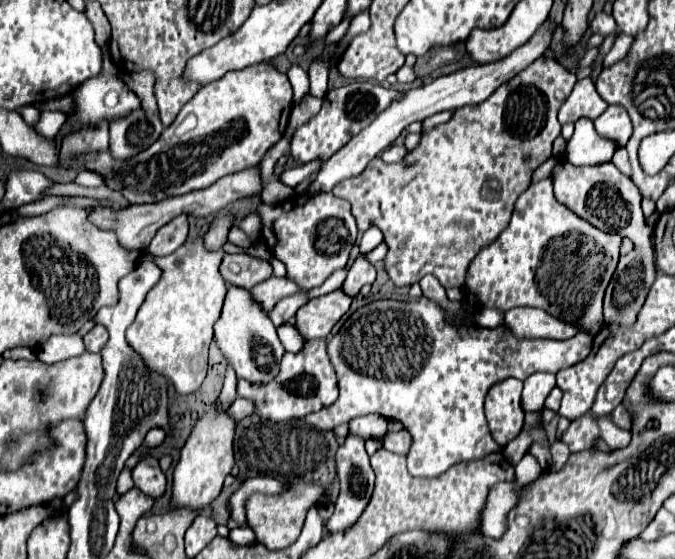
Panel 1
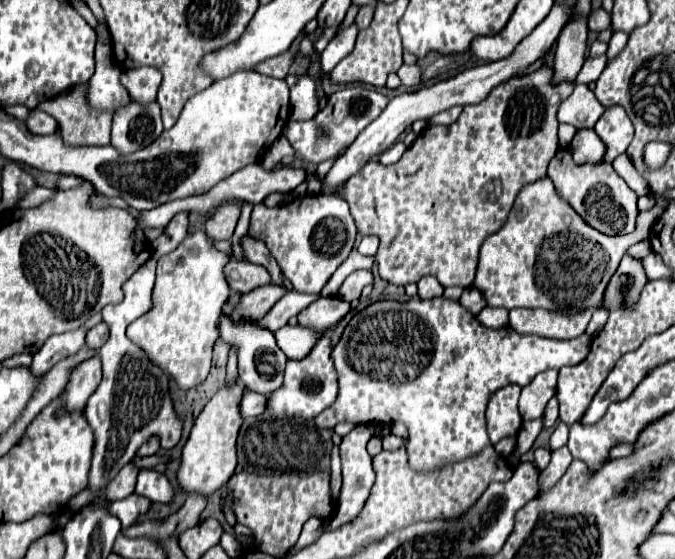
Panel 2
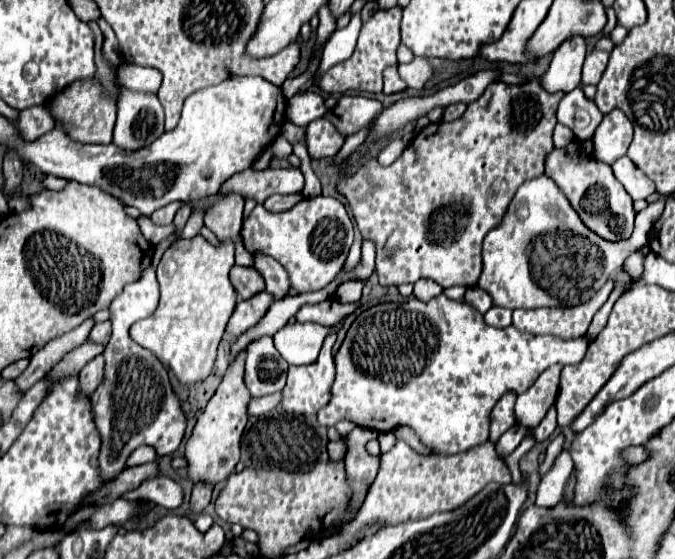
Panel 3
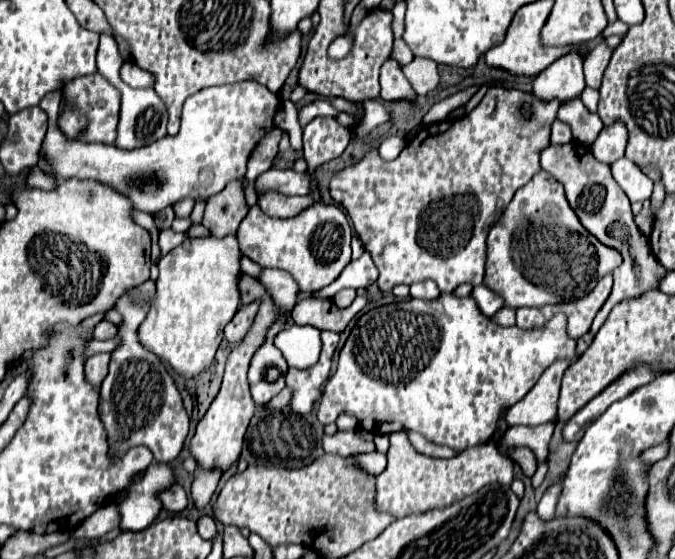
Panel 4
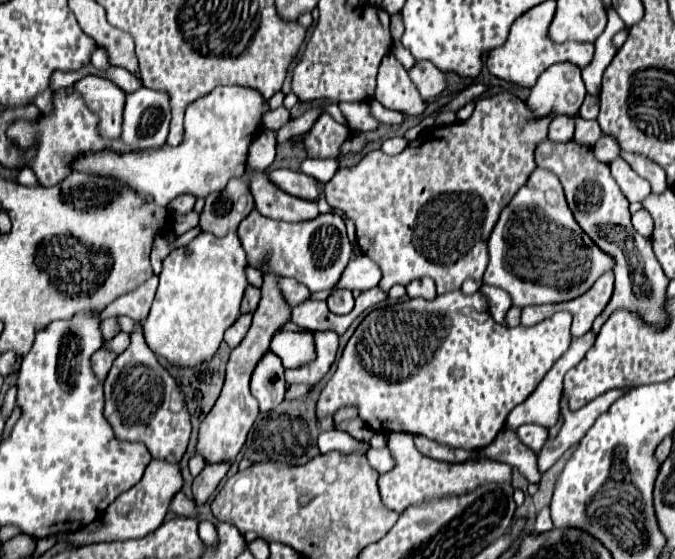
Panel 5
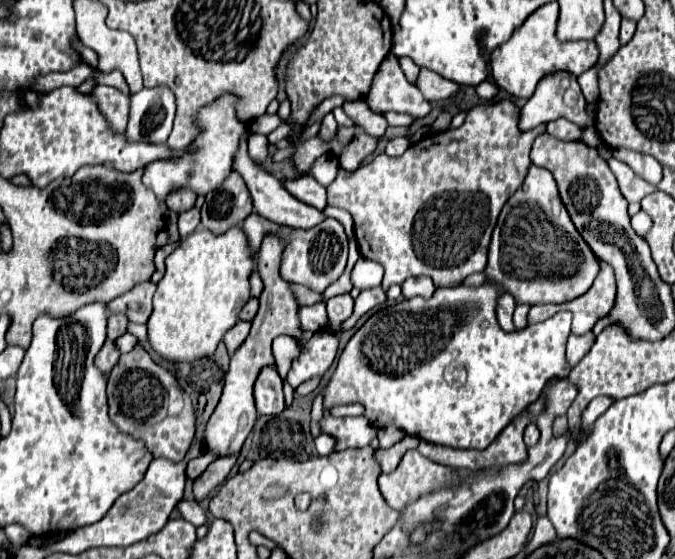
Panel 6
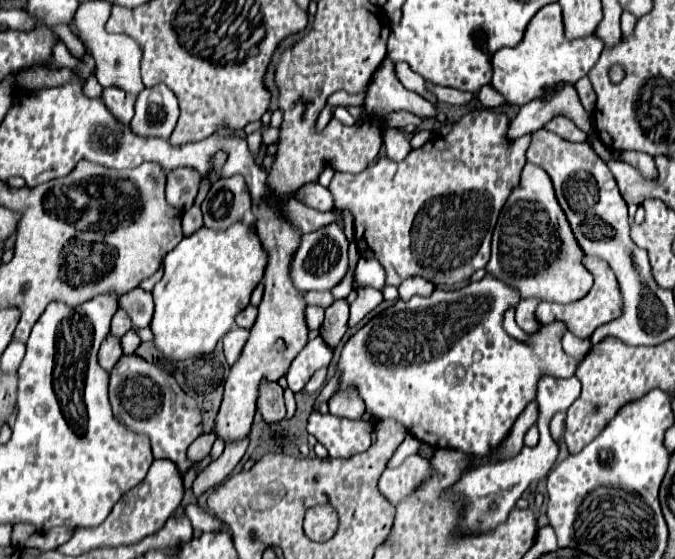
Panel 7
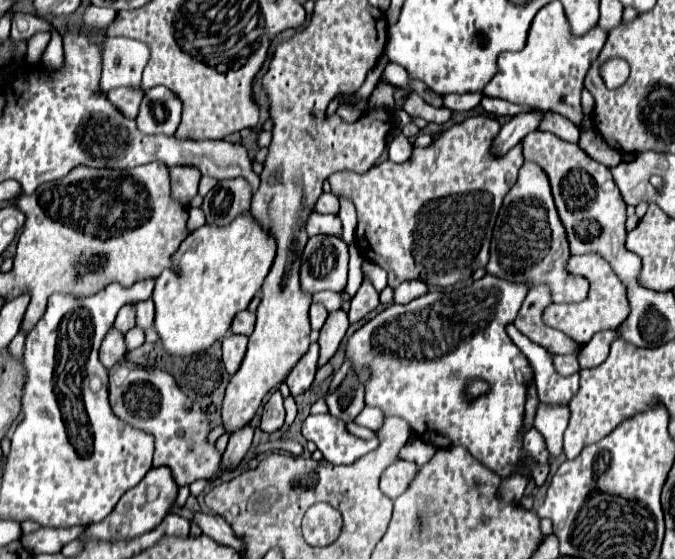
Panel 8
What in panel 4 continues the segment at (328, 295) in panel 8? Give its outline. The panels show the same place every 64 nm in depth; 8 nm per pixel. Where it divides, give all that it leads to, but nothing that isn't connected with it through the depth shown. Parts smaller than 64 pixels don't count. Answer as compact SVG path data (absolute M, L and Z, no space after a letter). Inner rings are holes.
M262 270L262 278L260 282L264 284L264 288L268 288L272 300L282 308L282 310L292 310L298 302L298 294L300 288L296 284L296 280L292 276L288 276L288 272L284 270Z

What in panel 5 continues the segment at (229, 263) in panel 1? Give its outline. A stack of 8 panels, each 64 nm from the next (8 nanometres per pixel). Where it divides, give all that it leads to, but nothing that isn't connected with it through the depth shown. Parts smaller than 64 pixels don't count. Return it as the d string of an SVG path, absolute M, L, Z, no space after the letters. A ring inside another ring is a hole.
M248 286L248 292L246 292L244 300L242 300L242 312L250 312L252 314L256 310L258 302L260 302L260 290L254 288L254 286Z

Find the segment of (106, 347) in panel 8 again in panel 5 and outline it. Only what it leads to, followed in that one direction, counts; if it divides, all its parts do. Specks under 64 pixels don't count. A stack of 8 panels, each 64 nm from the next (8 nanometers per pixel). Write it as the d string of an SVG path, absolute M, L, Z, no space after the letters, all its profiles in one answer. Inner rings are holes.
M104 348L98 350L98 352L92 356L92 368L94 368L96 376L100 376L100 380L106 378L106 374L110 372L112 362L116 360L116 356L118 356L118 354L114 354L112 350L104 350Z

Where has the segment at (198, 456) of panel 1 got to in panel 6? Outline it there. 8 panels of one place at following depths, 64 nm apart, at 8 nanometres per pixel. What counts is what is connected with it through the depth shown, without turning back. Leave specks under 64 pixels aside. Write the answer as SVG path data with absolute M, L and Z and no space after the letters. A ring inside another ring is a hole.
M266 234L260 246L258 254L258 272L264 282L264 292L260 296L260 310L256 318L252 320L252 330L244 344L234 352L230 360L230 370L226 374L226 384L222 398L214 410L214 414L208 420L206 426L206 450L216 454L232 454L238 452L250 434L254 422L256 422L256 406L254 406L254 382L264 366L274 366L274 354L272 354L272 340L280 334L292 336L296 342L302 340L302 326L298 318L298 302L292 294L290 284L280 276L280 262L282 262L282 250L284 242L276 234Z

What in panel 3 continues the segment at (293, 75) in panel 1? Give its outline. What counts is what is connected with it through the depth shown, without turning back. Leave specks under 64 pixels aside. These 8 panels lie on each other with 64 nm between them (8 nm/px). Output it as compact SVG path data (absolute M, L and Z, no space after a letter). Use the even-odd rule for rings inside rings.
M304 92L304 94L294 94L290 104L288 104L292 122L296 126L308 126L312 120L320 118L326 114L326 104L320 94L314 92Z

